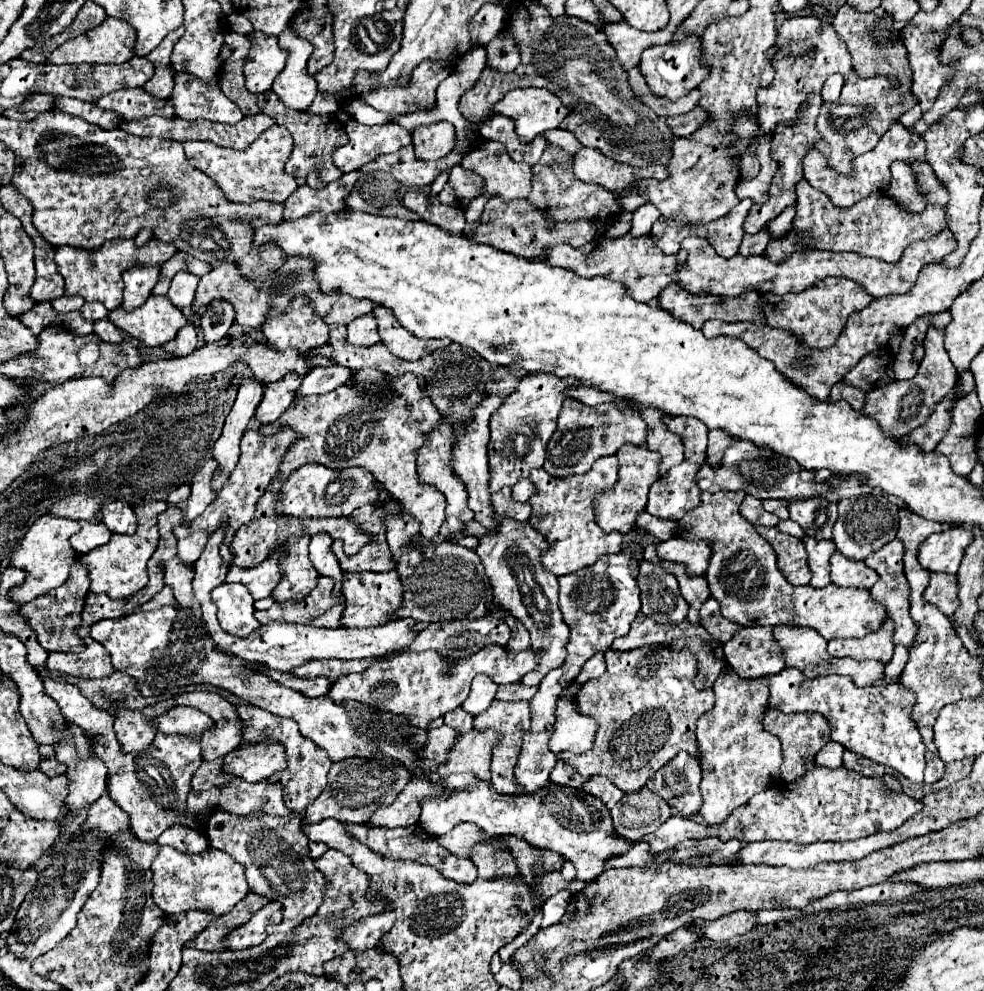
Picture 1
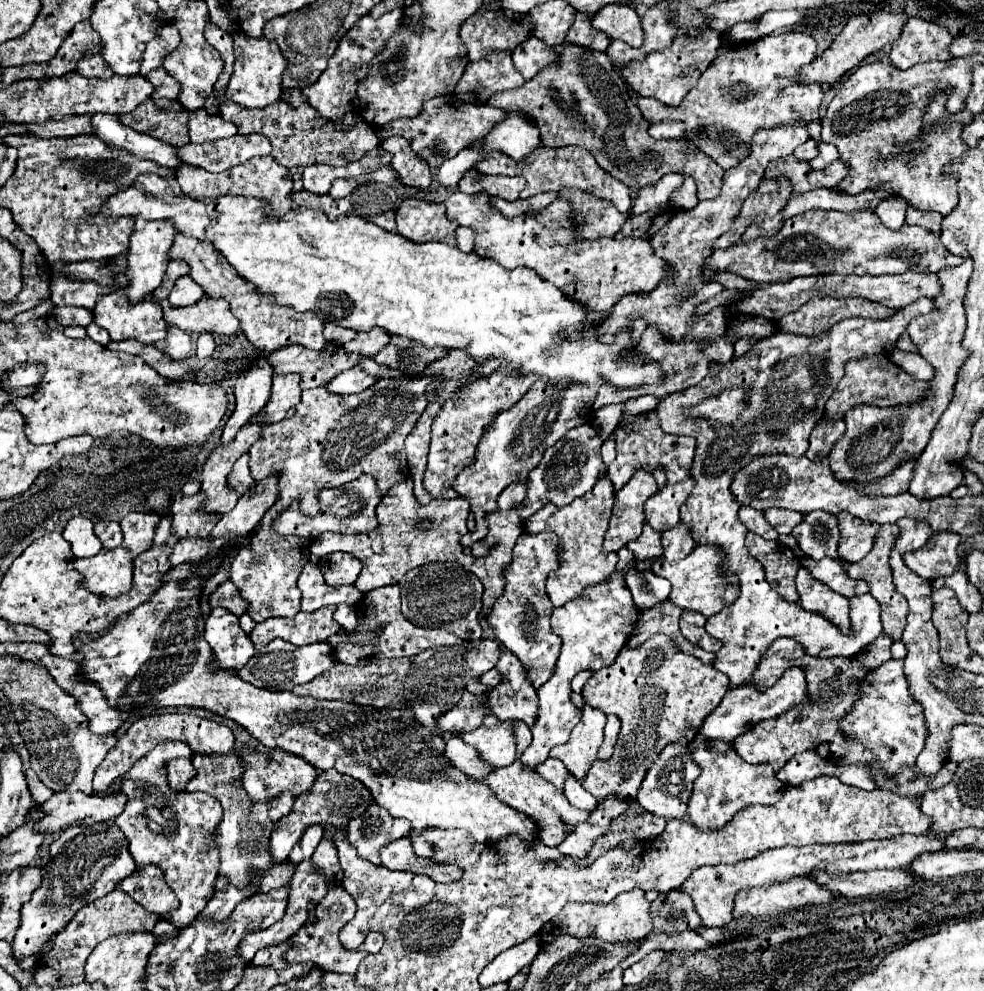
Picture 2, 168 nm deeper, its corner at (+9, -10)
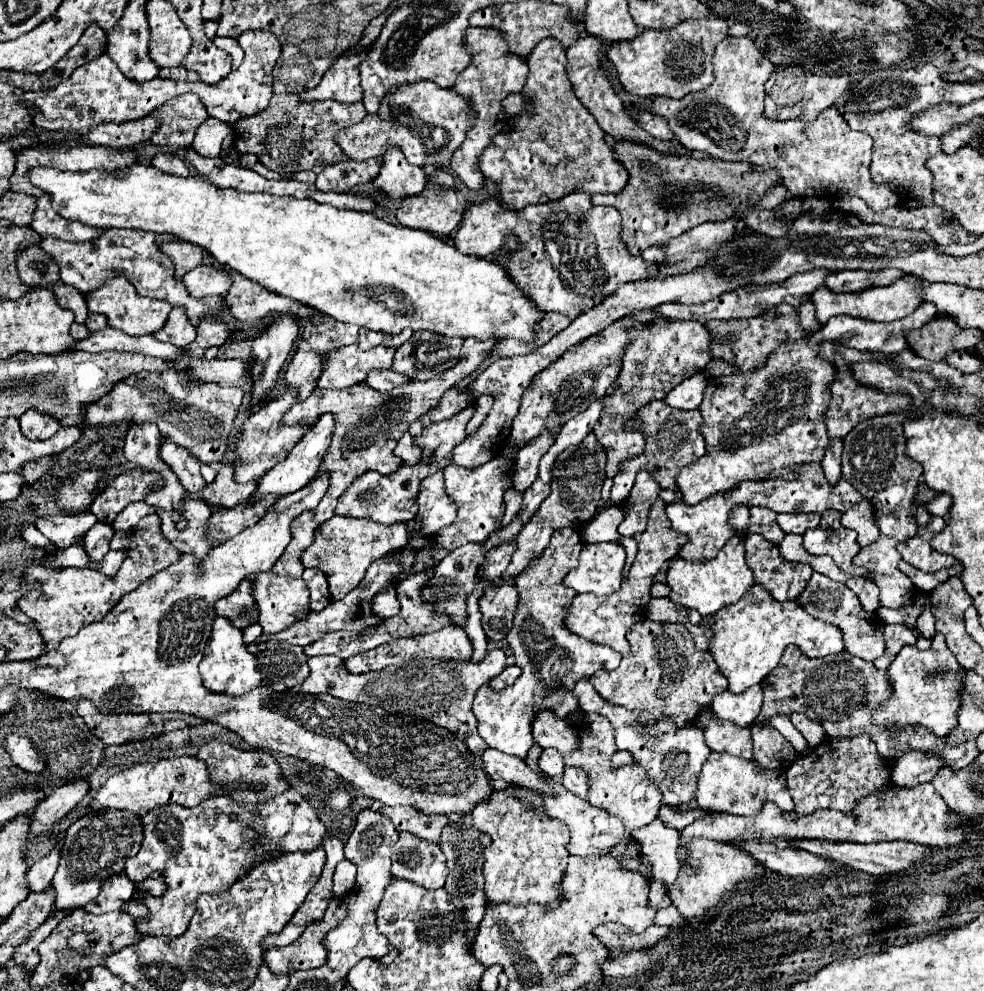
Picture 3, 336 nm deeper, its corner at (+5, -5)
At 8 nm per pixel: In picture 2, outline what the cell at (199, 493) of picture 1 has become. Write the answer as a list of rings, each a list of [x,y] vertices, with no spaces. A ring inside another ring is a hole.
[[[252,421],[246,423],[232,443],[218,445],[210,459],[202,469],[202,493],[206,495],[206,503],[202,511],[216,511],[216,513],[230,513],[240,495],[228,485],[228,475],[232,473],[234,463],[240,455],[248,453],[250,447],[260,439],[260,423]]]

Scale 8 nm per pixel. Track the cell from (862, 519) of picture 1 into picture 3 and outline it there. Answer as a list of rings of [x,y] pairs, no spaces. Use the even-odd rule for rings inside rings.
[[[862,500],[854,504],[850,510],[846,510],[842,514],[842,526],[856,530],[858,544],[862,548],[876,542],[880,536],[880,528],[876,526],[876,520],[872,516],[872,506],[868,500]]]

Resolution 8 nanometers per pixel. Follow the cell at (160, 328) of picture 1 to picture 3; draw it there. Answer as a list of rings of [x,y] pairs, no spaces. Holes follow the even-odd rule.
[[[116,276],[112,280],[106,280],[98,290],[88,292],[86,302],[88,302],[90,312],[98,312],[98,314],[104,314],[108,318],[108,326],[112,326],[116,330],[122,330],[130,336],[156,334],[158,330],[164,328],[164,324],[168,320],[168,314],[172,310],[172,306],[166,304],[164,300],[152,300],[152,298],[138,296],[134,286],[124,276]]]

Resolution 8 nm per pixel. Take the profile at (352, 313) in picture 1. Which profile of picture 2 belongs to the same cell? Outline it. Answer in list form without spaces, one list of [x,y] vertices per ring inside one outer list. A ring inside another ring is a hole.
[[[326,325],[324,337],[326,337],[326,341],[330,341],[330,343],[344,345],[344,343],[352,341],[352,339],[356,337],[356,333],[354,333],[352,329],[342,329],[342,327],[338,327],[338,325]]]

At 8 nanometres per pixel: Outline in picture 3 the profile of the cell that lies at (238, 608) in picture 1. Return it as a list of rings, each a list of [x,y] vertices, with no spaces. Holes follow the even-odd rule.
[[[218,616],[212,626],[212,636],[208,640],[208,648],[204,650],[204,658],[200,662],[200,674],[204,680],[204,686],[212,692],[224,692],[230,696],[240,696],[256,688],[262,680],[262,676],[256,670],[256,656],[248,652],[244,640],[242,640],[242,630],[234,628],[230,620]]]

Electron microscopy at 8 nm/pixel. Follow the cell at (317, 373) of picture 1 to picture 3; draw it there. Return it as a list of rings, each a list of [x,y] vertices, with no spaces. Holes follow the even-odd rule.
[[[374,370],[374,372],[368,372],[368,376],[362,384],[370,386],[374,390],[380,390],[380,392],[388,392],[390,388],[400,386],[404,382],[406,382],[406,376],[402,376],[394,370]]]

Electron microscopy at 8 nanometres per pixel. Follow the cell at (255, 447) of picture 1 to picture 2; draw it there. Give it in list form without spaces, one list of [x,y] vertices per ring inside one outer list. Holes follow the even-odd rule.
[[[242,455],[236,461],[234,471],[232,471],[228,483],[238,491],[238,495],[244,495],[246,489],[250,489],[254,485],[254,479],[250,477],[250,467],[248,467],[248,455]]]

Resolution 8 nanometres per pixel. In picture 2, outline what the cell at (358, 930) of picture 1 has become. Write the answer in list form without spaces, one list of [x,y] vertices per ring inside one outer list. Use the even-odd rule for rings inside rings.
[[[340,885],[332,887],[330,893],[324,897],[324,901],[316,907],[314,923],[306,925],[306,927],[302,927],[302,929],[298,929],[294,933],[292,945],[284,953],[284,959],[288,963],[314,963],[316,967],[320,967],[324,971],[338,971],[338,973],[354,975],[360,961],[366,957],[366,953],[364,951],[348,951],[348,949],[344,949],[340,939],[338,939],[340,929],[354,917],[354,913],[356,913],[354,899]]]

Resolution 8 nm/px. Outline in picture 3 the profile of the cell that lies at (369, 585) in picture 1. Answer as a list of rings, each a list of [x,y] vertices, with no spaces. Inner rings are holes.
[[[446,626],[438,632],[432,634],[422,634],[422,636],[408,636],[408,638],[398,638],[390,640],[388,644],[382,644],[370,652],[362,652],[358,656],[352,656],[346,660],[346,668],[354,674],[364,674],[370,670],[382,670],[388,664],[408,664],[418,658],[454,658],[454,660],[468,660],[474,652],[474,646],[470,644],[470,638],[466,636],[466,630],[460,626]]]

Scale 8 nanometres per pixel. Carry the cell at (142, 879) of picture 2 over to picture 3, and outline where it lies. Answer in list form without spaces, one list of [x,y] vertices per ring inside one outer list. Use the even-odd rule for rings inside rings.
[[[142,880],[142,884],[136,884],[136,888],[146,888],[146,892],[152,896],[162,896],[162,892],[166,892],[166,884],[162,884],[162,880]]]

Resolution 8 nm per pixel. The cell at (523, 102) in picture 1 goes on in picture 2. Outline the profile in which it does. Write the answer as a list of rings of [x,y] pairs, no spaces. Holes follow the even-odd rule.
[[[444,95],[444,97],[434,97],[424,103],[422,113],[416,119],[400,119],[396,121],[396,135],[402,135],[408,139],[412,151],[426,161],[430,167],[440,167],[446,159],[454,157],[458,151],[462,151],[470,141],[484,137],[498,121],[506,119],[508,115],[518,115],[518,113],[502,113],[500,109],[494,109],[490,105],[474,105],[474,103],[464,103],[456,99],[454,95]]]

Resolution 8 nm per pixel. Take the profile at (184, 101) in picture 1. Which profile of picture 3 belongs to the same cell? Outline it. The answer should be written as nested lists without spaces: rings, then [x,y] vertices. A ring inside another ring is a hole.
[[[206,118],[206,122],[196,132],[196,138],[192,142],[192,148],[196,152],[200,152],[202,156],[212,156],[214,158],[214,156],[220,154],[222,142],[224,142],[224,138],[228,134],[232,134],[230,124],[222,124],[220,120]]]

